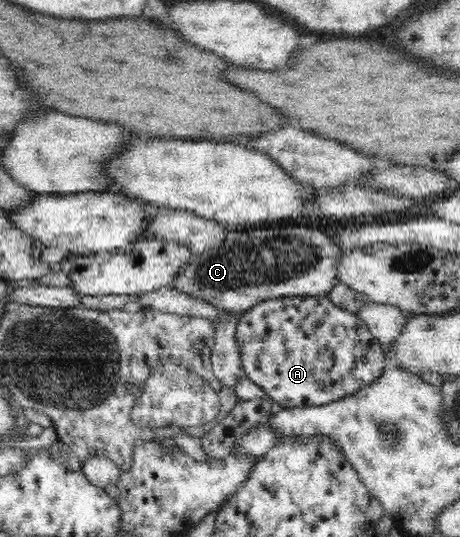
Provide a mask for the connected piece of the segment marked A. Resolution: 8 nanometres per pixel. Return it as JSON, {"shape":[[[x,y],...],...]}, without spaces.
{"shape":[[[292,296],[262,301],[245,312],[236,326],[236,340],[242,346],[242,362],[248,378],[262,387],[273,402],[299,408],[326,405],[354,395],[382,377],[386,353],[358,314],[342,309],[330,296]]]}

